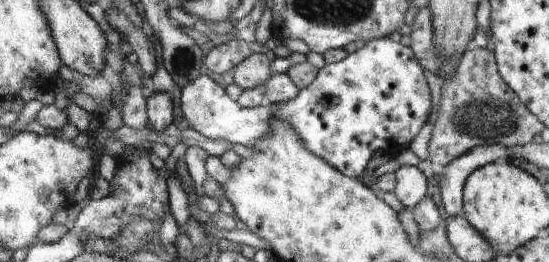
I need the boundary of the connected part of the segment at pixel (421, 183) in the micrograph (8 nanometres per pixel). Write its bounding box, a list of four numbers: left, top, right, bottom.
[394,166,427,210]

